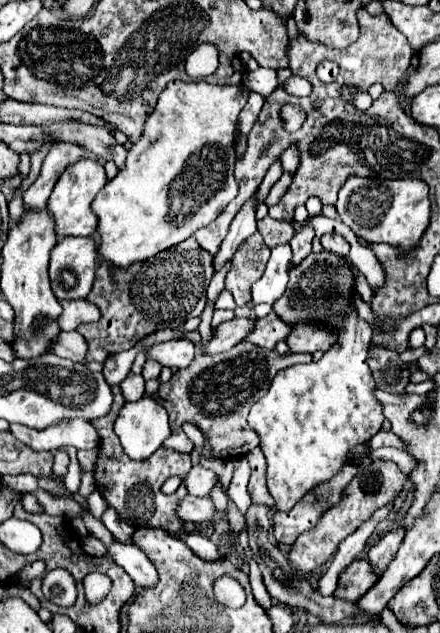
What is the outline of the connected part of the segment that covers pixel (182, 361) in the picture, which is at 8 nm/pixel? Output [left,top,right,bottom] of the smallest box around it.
[146,340,196,370]

